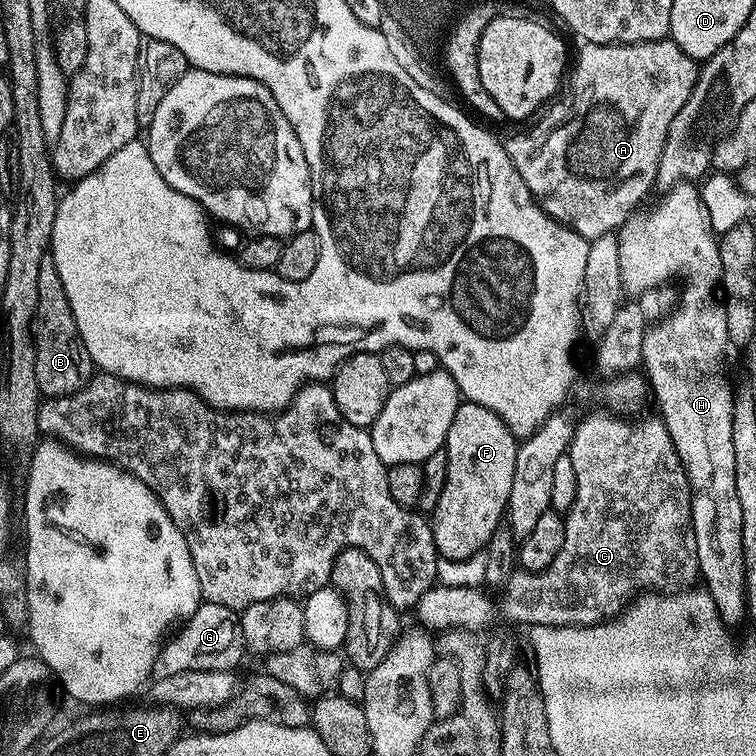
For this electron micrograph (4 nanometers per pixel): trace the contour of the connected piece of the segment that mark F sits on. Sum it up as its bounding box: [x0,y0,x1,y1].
[430,402,518,560]

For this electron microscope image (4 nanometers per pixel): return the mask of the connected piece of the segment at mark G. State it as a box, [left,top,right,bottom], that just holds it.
[152,603,246,678]

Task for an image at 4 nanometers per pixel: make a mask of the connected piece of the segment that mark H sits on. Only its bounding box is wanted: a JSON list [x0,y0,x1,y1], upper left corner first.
[618,182,746,626]

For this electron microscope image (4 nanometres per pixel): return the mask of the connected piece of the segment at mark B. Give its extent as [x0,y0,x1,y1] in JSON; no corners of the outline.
[32,255,94,397]

